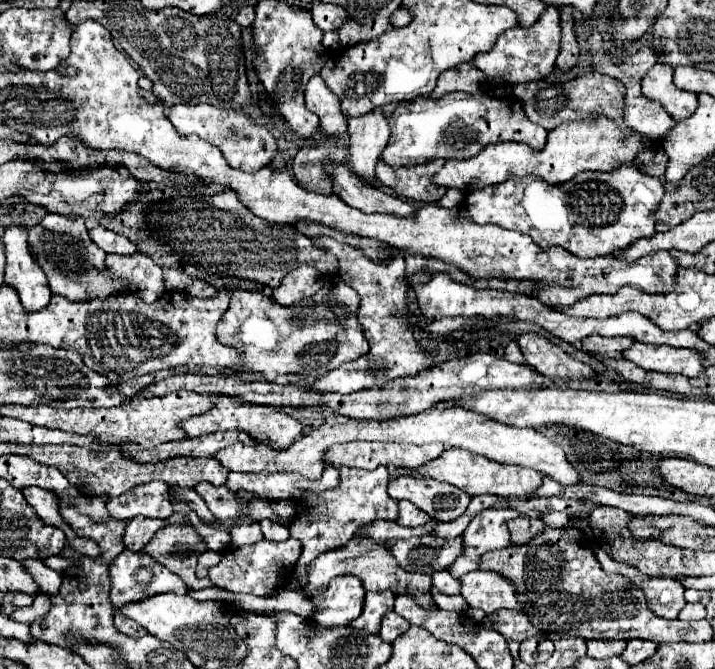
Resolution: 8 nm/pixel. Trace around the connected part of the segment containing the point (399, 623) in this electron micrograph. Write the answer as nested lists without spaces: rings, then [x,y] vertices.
[[[395,611],[393,613],[387,613],[383,617],[383,623],[381,623],[381,631],[379,631],[379,637],[387,643],[393,643],[399,635],[403,635],[405,631],[409,629],[409,623],[403,621],[403,617],[399,617]]]

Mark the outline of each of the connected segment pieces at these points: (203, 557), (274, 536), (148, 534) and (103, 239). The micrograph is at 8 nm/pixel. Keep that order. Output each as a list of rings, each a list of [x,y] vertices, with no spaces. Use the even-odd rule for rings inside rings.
[[[205,551],[205,553],[201,553],[199,559],[197,559],[195,575],[197,575],[199,579],[201,579],[201,577],[207,577],[207,569],[213,567],[215,563],[219,563],[219,559],[221,559],[221,555],[215,553],[215,551]]]
[[[259,521],[265,539],[269,541],[285,541],[289,539],[289,529],[285,525],[279,525],[279,521]]]
[[[173,513],[167,519],[149,519],[149,517],[133,517],[125,521],[125,533],[123,533],[123,545],[127,549],[139,551],[141,547],[151,541],[151,537],[167,527],[167,525],[187,525],[187,519],[181,513]]]
[[[95,225],[89,229],[89,237],[105,249],[105,253],[119,253],[119,255],[129,255],[129,253],[137,253],[139,247],[129,241],[127,237],[123,235],[117,235],[115,231],[109,231],[107,227],[103,225]]]

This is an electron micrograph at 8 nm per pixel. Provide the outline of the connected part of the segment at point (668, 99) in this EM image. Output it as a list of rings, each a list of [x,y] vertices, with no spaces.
[[[655,63],[641,81],[643,95],[651,101],[663,105],[663,109],[675,119],[683,121],[691,117],[699,105],[695,93],[681,91],[673,83],[673,67],[665,63]]]

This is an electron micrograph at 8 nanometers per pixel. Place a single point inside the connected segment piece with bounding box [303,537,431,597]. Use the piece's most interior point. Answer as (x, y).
(370, 561)

